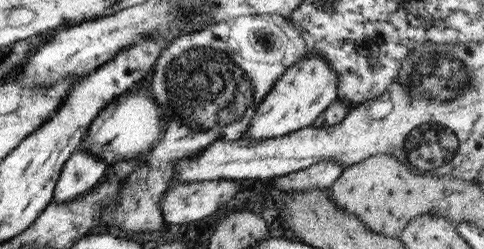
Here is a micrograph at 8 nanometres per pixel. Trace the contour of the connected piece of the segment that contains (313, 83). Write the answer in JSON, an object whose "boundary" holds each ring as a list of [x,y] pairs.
{"boundary":[[[307,53],[274,82],[260,105],[251,115],[245,133],[250,139],[276,138],[292,131],[298,131],[311,123],[335,99],[336,76],[326,60],[317,53]]]}

